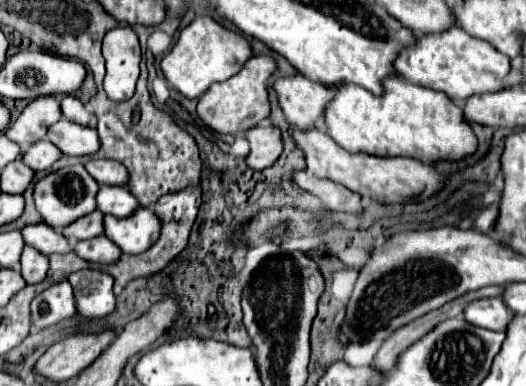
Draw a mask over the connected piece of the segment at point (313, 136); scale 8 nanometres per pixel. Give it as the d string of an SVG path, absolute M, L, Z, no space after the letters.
M291 125L291 129L293 129L295 145L305 155L307 173L317 175L317 177L331 177L333 181L345 185L347 189L359 193L361 197L375 197L381 203L405 203L405 201L415 201L417 197L425 199L433 191L441 189L441 175L431 165L425 165L417 159L379 157L379 155L369 155L363 151L351 153L335 145L335 141L331 141L331 137L327 137L327 133L323 133L317 127L297 129Z

